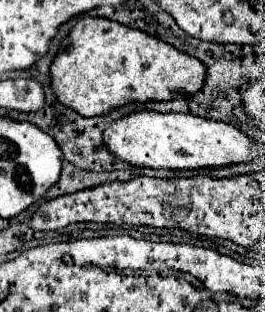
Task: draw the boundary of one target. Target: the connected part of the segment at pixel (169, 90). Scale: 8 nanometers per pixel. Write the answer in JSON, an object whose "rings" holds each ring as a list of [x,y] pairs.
{"rings":[[[105,17],[81,19],[67,37],[65,49],[51,65],[51,85],[59,103],[83,117],[107,115],[117,107],[145,101],[171,101],[201,91],[205,65],[141,29]]]}

